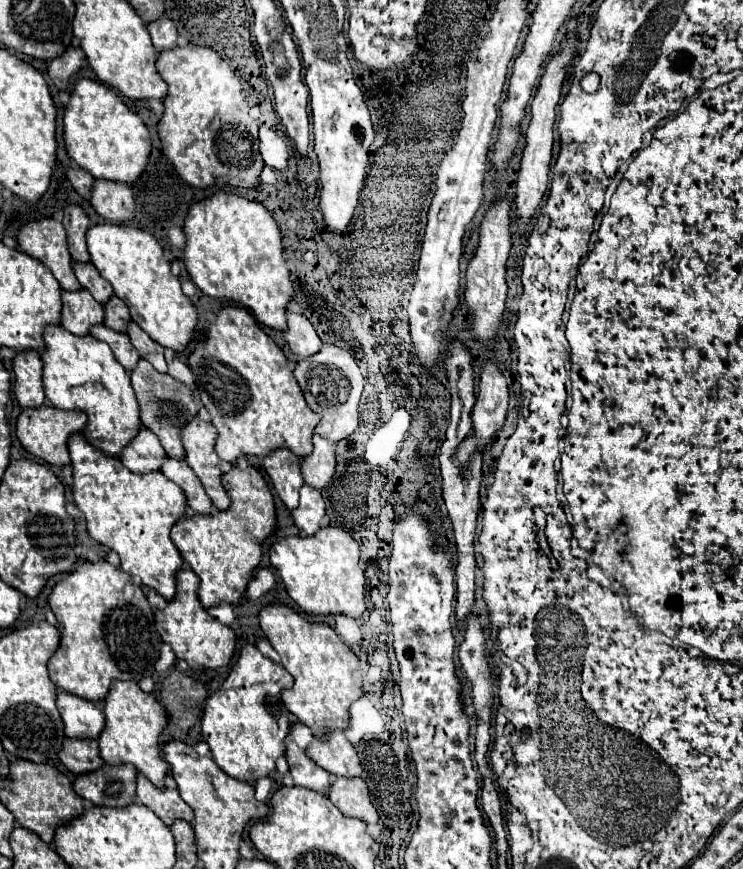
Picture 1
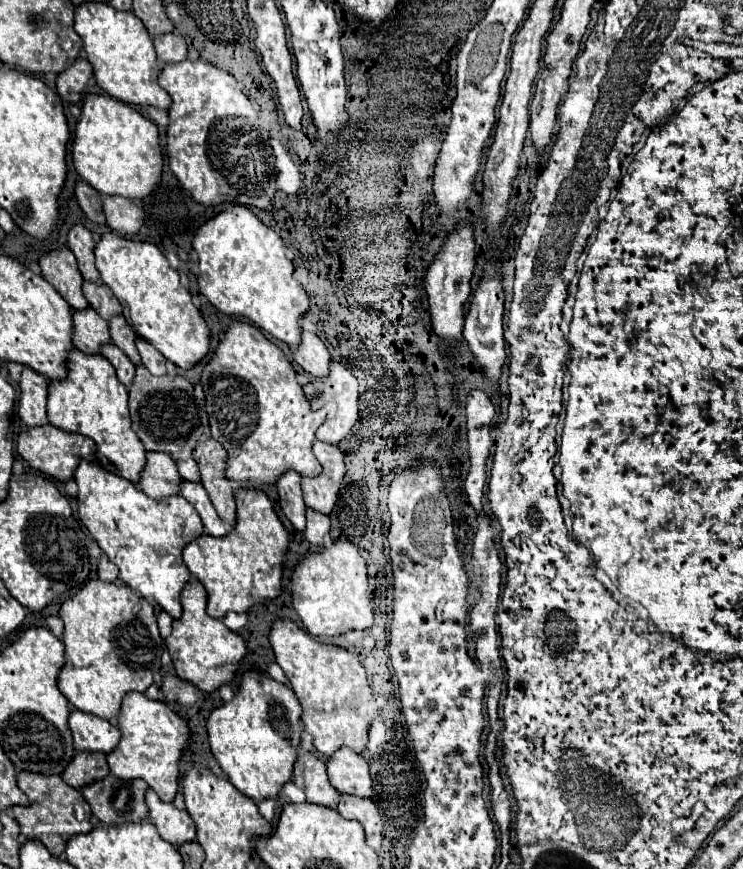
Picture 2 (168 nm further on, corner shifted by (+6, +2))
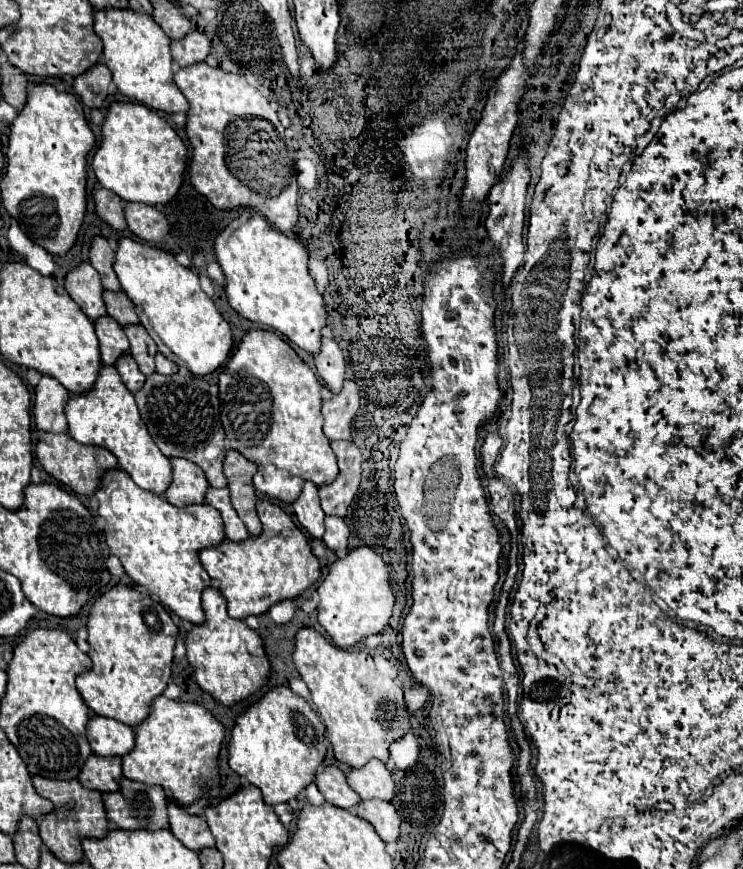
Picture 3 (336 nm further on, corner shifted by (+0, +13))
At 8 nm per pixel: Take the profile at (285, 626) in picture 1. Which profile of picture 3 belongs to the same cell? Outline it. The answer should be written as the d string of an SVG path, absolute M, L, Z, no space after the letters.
M309 626L301 628L295 636L293 664L311 690L311 702L327 728L335 758L353 768L367 764L371 758L387 762L389 744L411 728L403 688L387 684L369 654L337 648Z

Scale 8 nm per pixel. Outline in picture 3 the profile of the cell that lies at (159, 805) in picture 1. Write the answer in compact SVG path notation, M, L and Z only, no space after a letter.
M175 802L167 804L171 832L191 850L201 850L207 846L215 846L215 838L201 816L191 816L187 810Z

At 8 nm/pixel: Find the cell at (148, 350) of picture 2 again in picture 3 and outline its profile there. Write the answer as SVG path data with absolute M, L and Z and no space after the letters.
M161 352L155 354L155 366L157 366L157 372L159 372L159 374L173 374L173 372L179 370L179 366L177 366L175 362L167 360Z

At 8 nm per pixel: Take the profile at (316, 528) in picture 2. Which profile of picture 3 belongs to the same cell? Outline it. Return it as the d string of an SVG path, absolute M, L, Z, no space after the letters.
M325 516L323 542L327 544L327 548L331 548L331 550L347 548L347 536L349 536L349 528L343 522L343 518L339 518L339 516Z

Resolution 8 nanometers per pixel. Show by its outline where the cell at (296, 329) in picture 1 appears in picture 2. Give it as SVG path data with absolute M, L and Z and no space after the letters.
M303 331L303 341L299 347L293 349L293 355L295 355L295 361L301 365L301 369L311 373L313 377L329 375L331 355L317 335Z

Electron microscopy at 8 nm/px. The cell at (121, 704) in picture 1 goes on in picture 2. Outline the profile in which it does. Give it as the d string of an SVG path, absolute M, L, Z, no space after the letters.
M127 693L117 719L121 741L107 757L115 777L125 781L143 779L165 803L173 803L179 791L179 759L191 743L191 729L183 717L177 717L163 701L147 699L143 693Z

